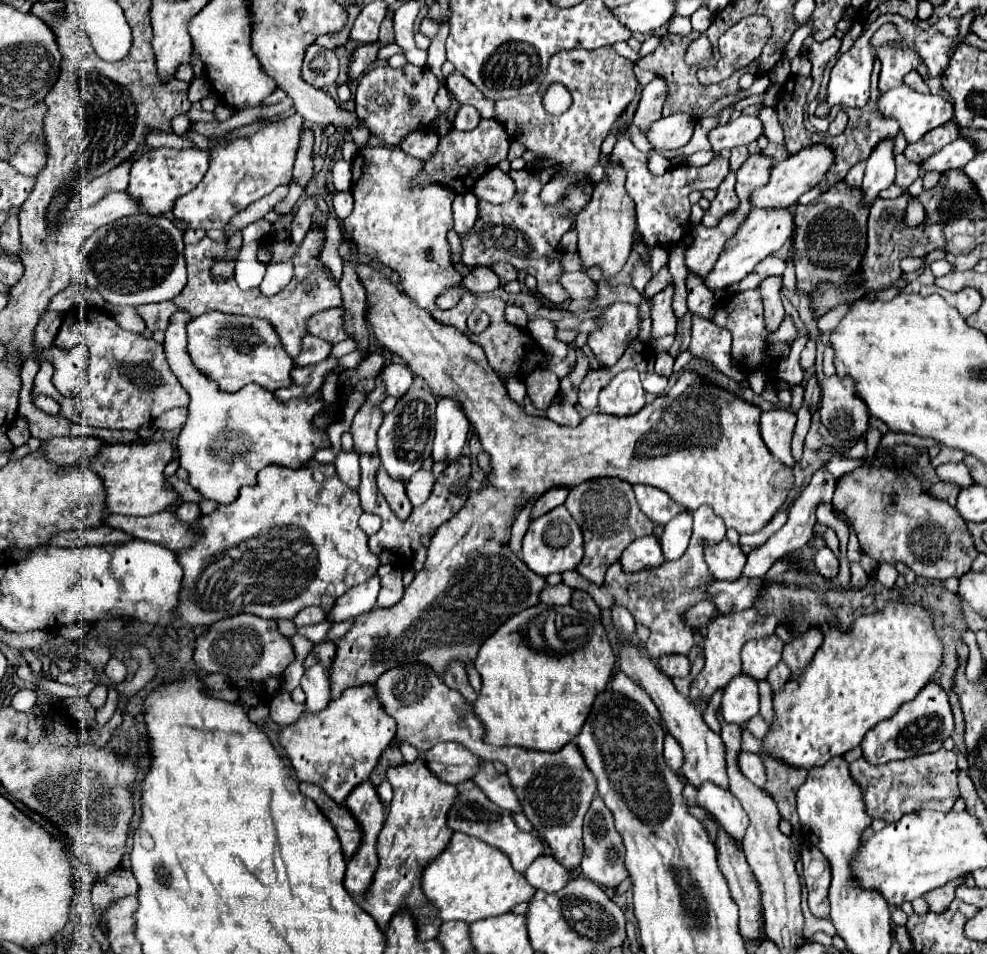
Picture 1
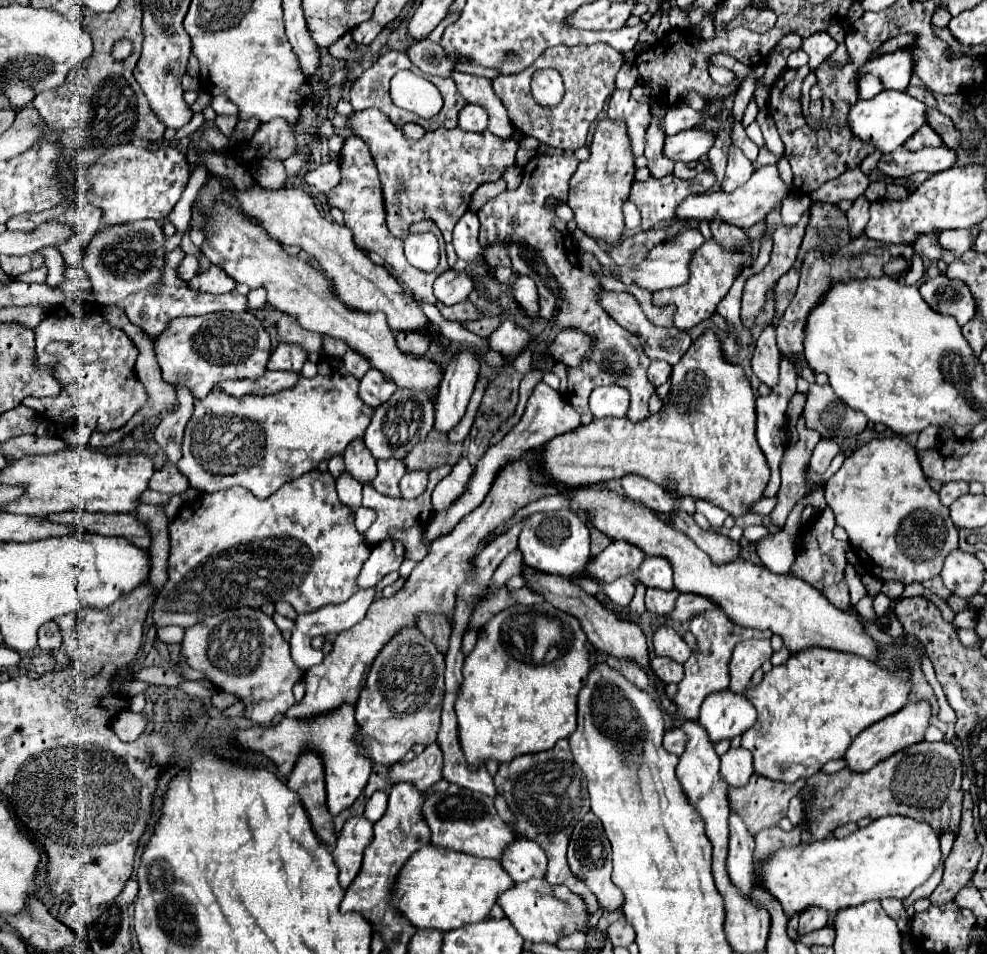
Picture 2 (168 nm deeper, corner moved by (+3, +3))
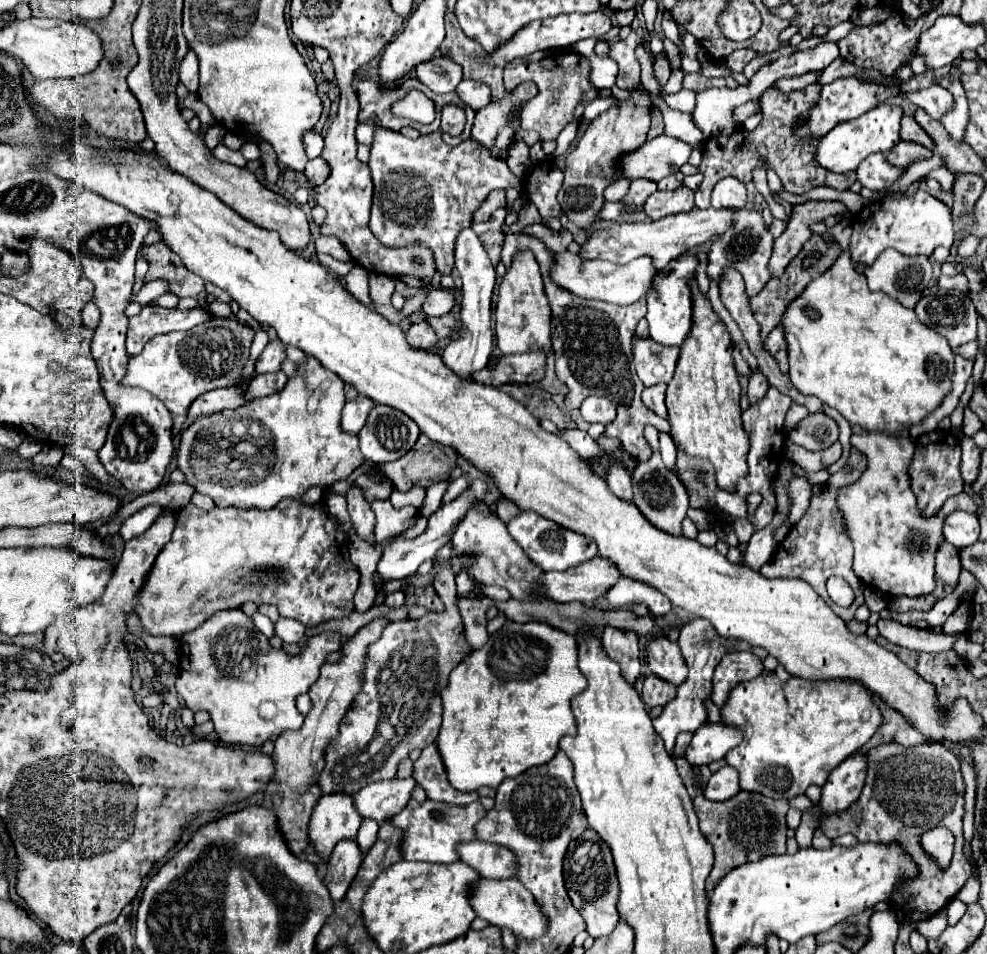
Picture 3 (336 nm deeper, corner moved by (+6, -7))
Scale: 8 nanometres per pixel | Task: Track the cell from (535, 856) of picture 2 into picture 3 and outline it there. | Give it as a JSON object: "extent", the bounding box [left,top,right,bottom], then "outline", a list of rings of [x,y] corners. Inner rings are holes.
{"extent":[460,840,518,880],"outline":[[[474,840],[470,844],[462,844],[460,856],[464,864],[478,870],[484,878],[496,878],[496,880],[516,878],[518,858],[510,848]]]}

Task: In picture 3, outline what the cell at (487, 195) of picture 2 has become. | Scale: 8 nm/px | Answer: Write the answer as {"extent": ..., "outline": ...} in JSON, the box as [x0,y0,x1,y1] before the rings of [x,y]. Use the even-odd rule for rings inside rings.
{"extent":[472,190,506,224],"outline":[[[494,190],[494,192],[490,192],[490,196],[488,196],[488,198],[480,204],[480,208],[474,212],[472,224],[478,224],[478,222],[488,220],[494,210],[504,208],[504,206],[506,206],[506,192],[504,192],[504,190]]]}

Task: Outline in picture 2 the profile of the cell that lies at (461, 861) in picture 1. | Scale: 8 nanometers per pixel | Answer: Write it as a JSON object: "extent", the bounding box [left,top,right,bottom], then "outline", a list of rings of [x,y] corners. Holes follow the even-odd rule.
{"extent":[389,846,513,932],"outline":[[[423,846],[399,870],[389,902],[417,930],[449,932],[459,926],[485,920],[497,902],[497,896],[511,886],[513,880],[497,860],[473,858],[469,854],[441,850],[437,846]]]}

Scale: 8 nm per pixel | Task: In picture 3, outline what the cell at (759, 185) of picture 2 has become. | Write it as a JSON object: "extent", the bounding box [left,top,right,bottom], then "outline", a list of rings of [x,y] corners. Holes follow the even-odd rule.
{"extent":[580,208,734,270],"outline":[[[692,208],[688,212],[678,212],[664,216],[656,222],[622,222],[614,224],[608,230],[594,230],[586,244],[582,246],[580,256],[582,258],[602,258],[610,260],[614,264],[628,264],[630,260],[638,256],[650,256],[654,260],[654,266],[662,270],[670,260],[678,258],[680,254],[690,252],[694,246],[710,242],[718,236],[722,236],[726,230],[734,226],[734,212],[732,208]]]}

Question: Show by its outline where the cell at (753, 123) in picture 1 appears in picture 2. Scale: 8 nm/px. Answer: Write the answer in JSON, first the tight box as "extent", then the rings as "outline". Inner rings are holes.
{"extent":[665,130,715,162],"outline":[[[681,130],[681,134],[673,134],[673,138],[665,136],[665,158],[673,162],[691,162],[709,152],[713,146],[715,136],[707,134],[705,130]]]}

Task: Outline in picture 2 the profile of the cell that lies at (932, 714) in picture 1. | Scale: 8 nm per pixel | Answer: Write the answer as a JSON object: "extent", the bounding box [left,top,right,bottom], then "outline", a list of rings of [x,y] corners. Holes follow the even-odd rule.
{"extent":[845,702,931,772],"outline":[[[917,702],[917,704],[905,704],[899,712],[891,714],[889,718],[883,718],[881,722],[875,722],[873,726],[865,728],[849,746],[849,750],[845,752],[845,760],[847,760],[847,768],[853,772],[867,772],[871,770],[877,762],[889,758],[891,754],[899,752],[901,748],[907,748],[915,742],[921,742],[925,738],[925,730],[929,726],[929,718],[931,718],[931,708],[927,702]]]}

